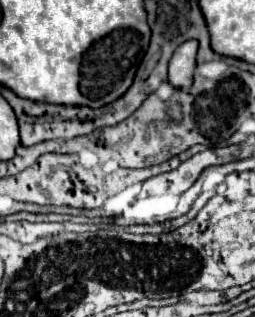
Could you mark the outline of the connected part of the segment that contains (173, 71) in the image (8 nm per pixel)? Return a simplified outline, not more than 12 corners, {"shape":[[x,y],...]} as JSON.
{"shape":[[198,42],[180,44],[168,64],[168,82],[190,88]]}

